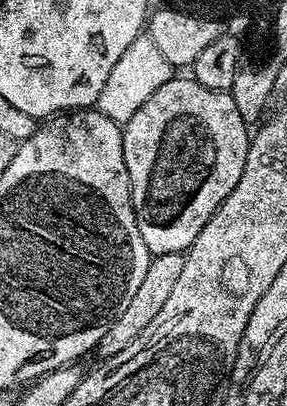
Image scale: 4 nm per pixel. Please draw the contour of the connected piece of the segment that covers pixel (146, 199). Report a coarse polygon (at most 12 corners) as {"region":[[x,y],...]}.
{"region":[[171,78],[122,128],[151,257],[185,253],[244,173],[229,92]]}

